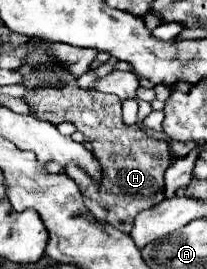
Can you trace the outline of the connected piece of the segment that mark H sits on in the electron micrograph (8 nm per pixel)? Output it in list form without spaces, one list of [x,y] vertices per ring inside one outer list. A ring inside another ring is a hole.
[[[69,73],[69,81],[59,85],[27,85],[29,81],[23,81],[23,85],[29,89],[29,93],[23,97],[31,111],[53,111],[47,113],[49,123],[61,123],[71,121],[77,125],[81,133],[87,133],[93,145],[93,155],[97,161],[101,161],[103,177],[101,181],[93,181],[83,169],[67,167],[65,173],[81,187],[81,193],[85,197],[85,205],[91,213],[99,215],[97,209],[107,209],[107,221],[117,227],[123,233],[129,233],[133,227],[133,219],[139,211],[149,209],[163,201],[163,173],[171,165],[169,157],[169,145],[165,141],[153,139],[145,135],[139,127],[127,127],[121,121],[121,99],[99,93],[95,89],[81,89],[77,85],[77,79]],[[65,111],[65,119],[61,119],[61,113]],[[115,155],[115,157],[113,157]]]

